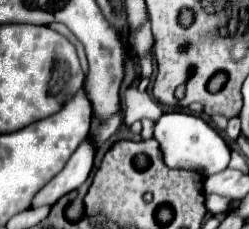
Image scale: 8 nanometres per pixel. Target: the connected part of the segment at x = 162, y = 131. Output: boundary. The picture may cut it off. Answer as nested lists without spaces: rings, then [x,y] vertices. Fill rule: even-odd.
[[[168,112],[154,124],[154,138],[160,144],[164,162],[168,168],[194,170],[202,176],[210,176],[218,170],[224,170],[230,162],[230,148],[222,136],[210,128],[202,118],[186,112]]]

